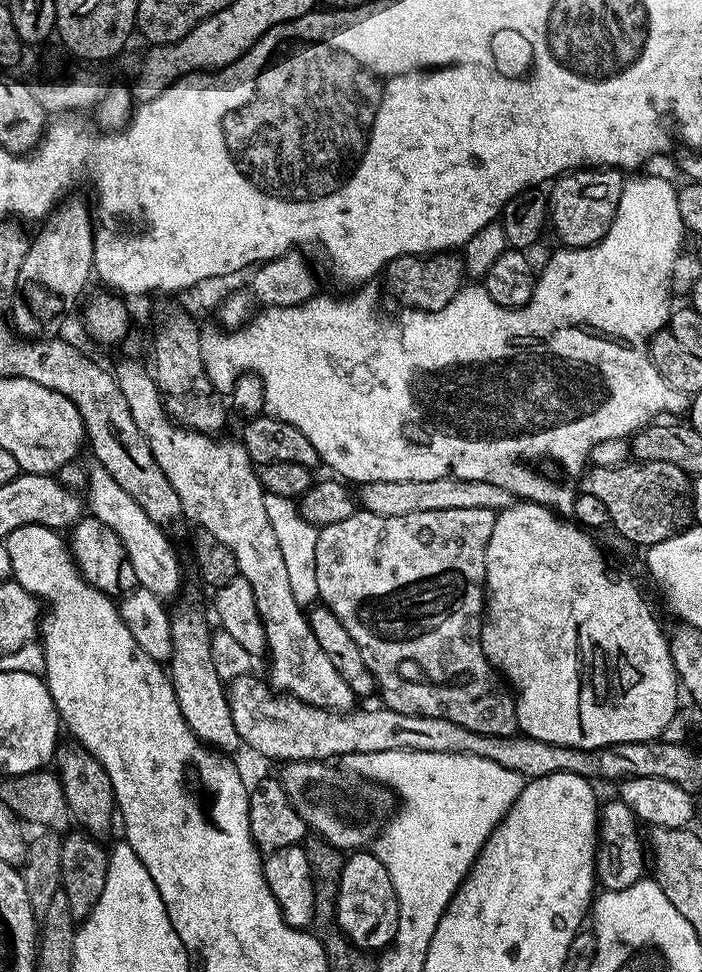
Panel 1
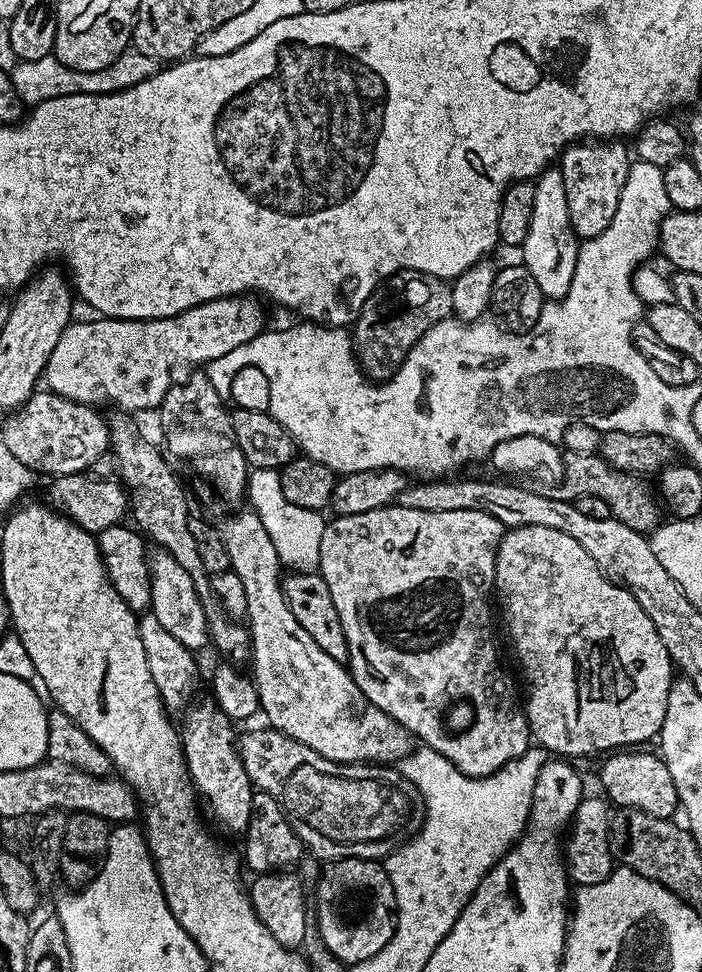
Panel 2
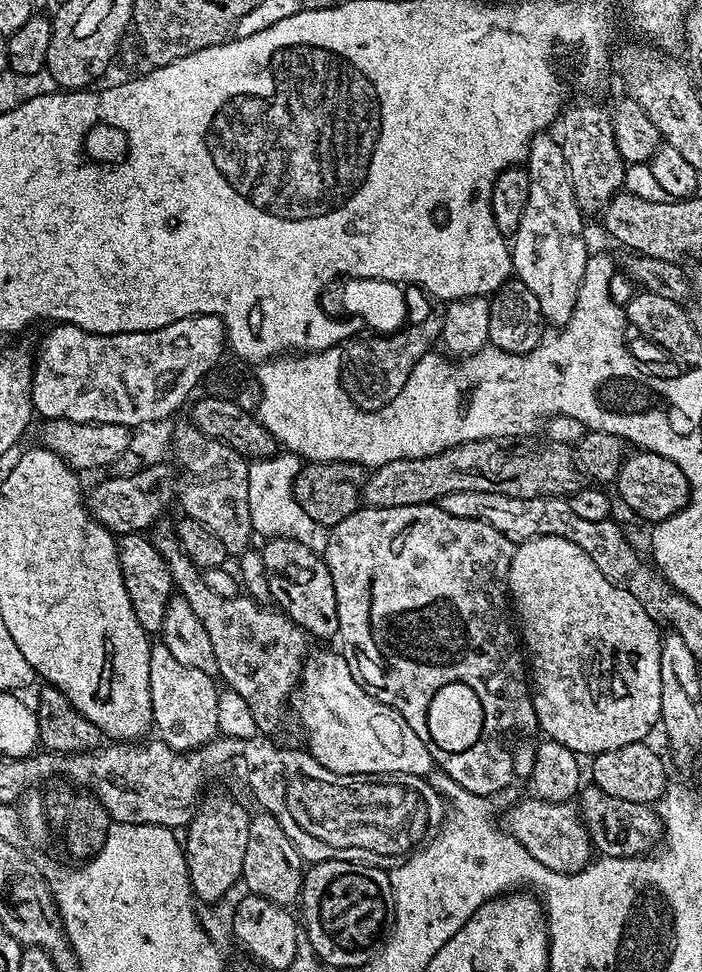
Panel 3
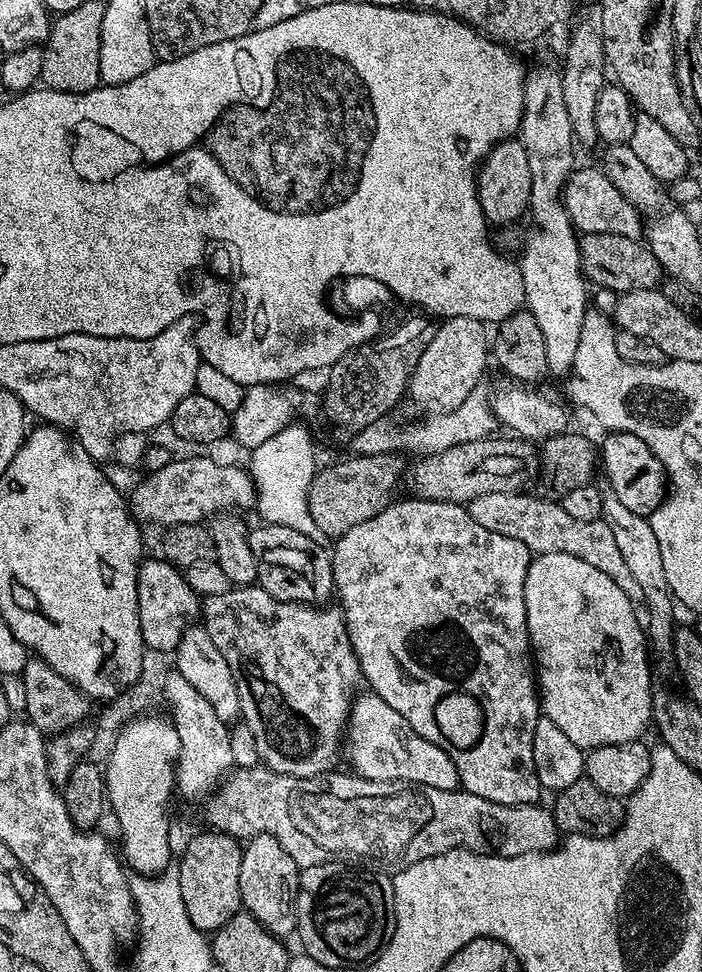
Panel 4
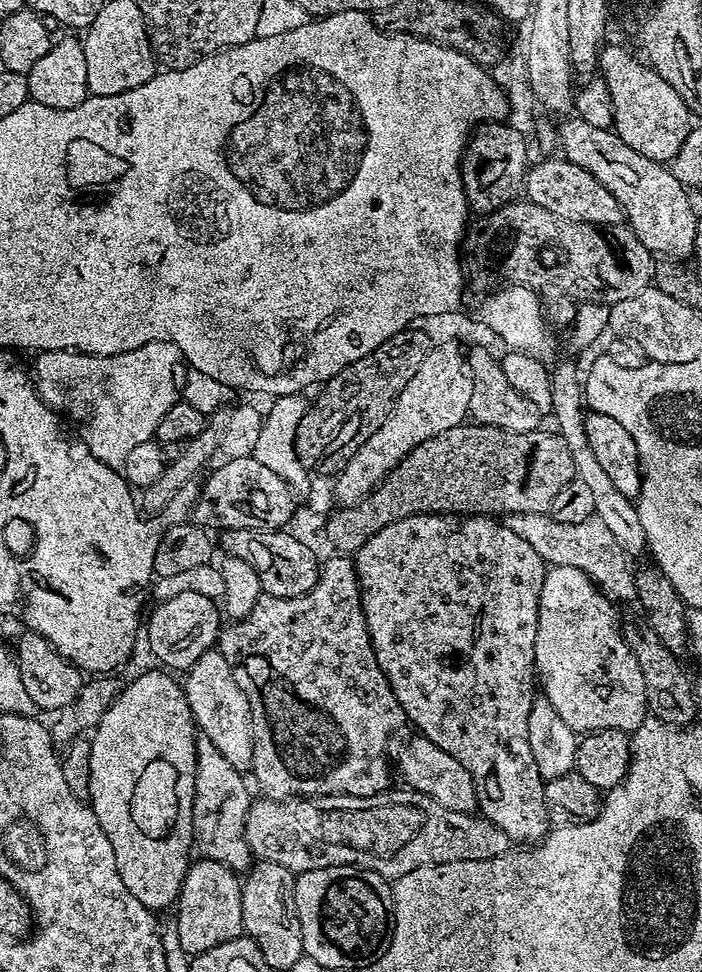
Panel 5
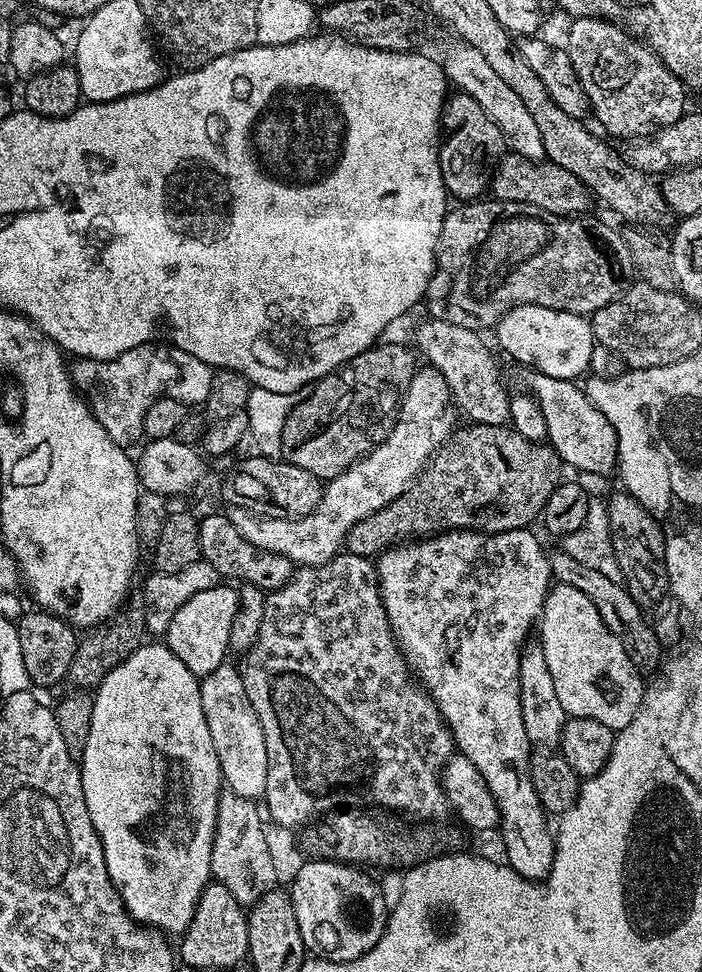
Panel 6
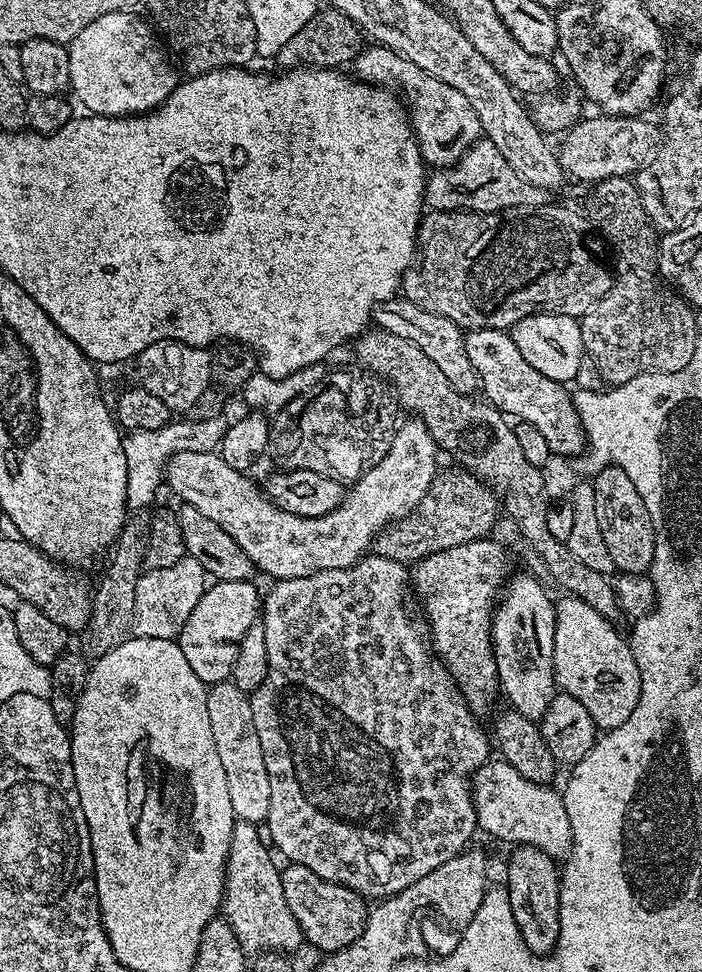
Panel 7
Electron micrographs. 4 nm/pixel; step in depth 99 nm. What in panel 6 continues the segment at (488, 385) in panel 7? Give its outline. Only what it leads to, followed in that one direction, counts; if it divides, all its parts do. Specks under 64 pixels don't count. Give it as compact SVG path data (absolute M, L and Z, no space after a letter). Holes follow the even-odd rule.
M535 370L529 371L527 391L542 406L542 416L546 418L547 443L552 445L556 455L565 465L577 473L590 471L611 477L617 471L616 455L618 438L610 418L598 410L598 406L579 388L576 380L550 378Z

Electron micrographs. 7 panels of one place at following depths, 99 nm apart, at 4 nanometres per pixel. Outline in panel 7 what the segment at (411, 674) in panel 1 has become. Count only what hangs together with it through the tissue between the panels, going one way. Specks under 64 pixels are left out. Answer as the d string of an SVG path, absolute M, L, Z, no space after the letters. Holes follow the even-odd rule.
M493 538L471 540L462 546L442 550L438 554L428 555L417 561L410 580L413 591L422 600L424 612L430 624L430 642L441 664L455 680L464 701L473 713L481 714L496 700L496 692L501 691L501 680L497 668L496 653L492 645L492 618L498 603L498 597L509 579L508 552ZM521 844L511 849L506 887L514 922L530 951L546 956L556 949L560 933L560 873L557 861L540 848Z

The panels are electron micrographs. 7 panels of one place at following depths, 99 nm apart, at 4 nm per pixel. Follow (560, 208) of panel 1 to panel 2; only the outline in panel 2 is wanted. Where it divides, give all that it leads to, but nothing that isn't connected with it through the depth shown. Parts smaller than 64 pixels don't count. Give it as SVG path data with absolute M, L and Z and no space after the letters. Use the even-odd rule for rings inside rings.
M604 138L599 142L577 142L559 153L558 167L566 188L566 210L570 212L572 231L581 241L602 234L614 219L614 210L618 210L618 198L622 198L630 163L630 148L624 144L627 143L616 138Z

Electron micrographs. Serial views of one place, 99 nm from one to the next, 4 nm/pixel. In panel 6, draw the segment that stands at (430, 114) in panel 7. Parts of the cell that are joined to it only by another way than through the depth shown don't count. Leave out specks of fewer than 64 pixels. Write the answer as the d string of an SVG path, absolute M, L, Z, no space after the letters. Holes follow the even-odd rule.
M462 91L449 95L444 106L442 124L446 135L440 145L440 158L443 161L444 184L448 187L449 197L460 202L481 199L489 191L496 165L506 155L504 132L474 98Z

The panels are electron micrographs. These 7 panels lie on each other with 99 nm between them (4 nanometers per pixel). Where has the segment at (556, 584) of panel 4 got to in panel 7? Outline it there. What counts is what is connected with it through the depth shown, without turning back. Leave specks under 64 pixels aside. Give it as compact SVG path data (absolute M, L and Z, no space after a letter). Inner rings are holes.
M565 595L564 601L556 604L556 625L554 626L554 674L560 692L569 692L594 718L597 729L607 730L622 726L630 718L640 697L640 671L634 662L632 645L620 637L613 621L606 619L594 606L582 602L576 596Z

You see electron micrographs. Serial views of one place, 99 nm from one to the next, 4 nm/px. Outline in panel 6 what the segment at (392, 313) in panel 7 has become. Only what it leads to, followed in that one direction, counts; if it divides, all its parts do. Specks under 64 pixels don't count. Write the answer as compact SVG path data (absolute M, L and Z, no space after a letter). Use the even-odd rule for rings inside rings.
M428 318L416 332L417 349L424 351L429 365L446 378L453 399L471 423L505 425L509 421L511 397L500 380L498 364L481 336L477 329L464 324L451 323L446 318Z

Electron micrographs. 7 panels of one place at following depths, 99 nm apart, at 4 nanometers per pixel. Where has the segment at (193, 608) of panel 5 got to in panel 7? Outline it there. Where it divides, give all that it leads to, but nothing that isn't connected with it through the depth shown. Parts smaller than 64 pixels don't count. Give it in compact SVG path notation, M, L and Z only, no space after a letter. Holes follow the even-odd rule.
M251 579L209 583L202 598L198 598L198 606L194 606L190 618L186 618L186 626L182 626L178 637L180 649L186 654L186 662L190 662L194 674L198 674L206 686L223 684L231 677L238 658L238 646L246 630L261 619L262 592L252 583Z

